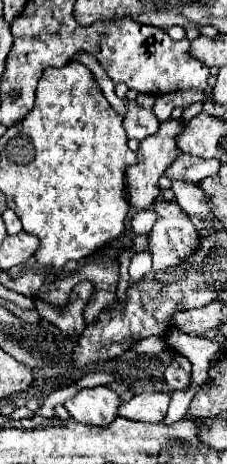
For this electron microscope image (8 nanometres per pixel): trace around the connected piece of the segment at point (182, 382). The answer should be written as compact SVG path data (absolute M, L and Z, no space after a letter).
M174 356L172 364L164 372L164 378L172 390L186 390L192 384L192 364L184 356Z

